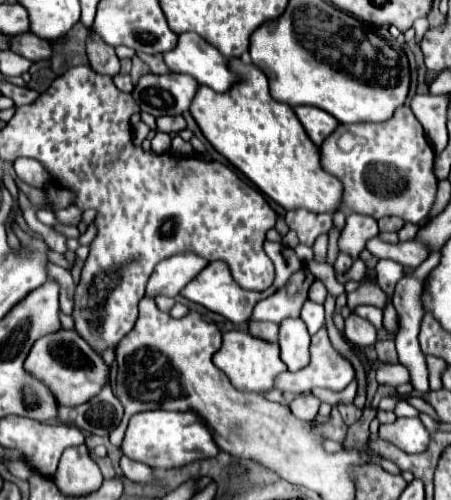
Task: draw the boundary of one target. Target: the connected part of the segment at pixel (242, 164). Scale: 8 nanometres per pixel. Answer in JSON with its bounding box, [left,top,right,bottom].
[191,59,343,213]

